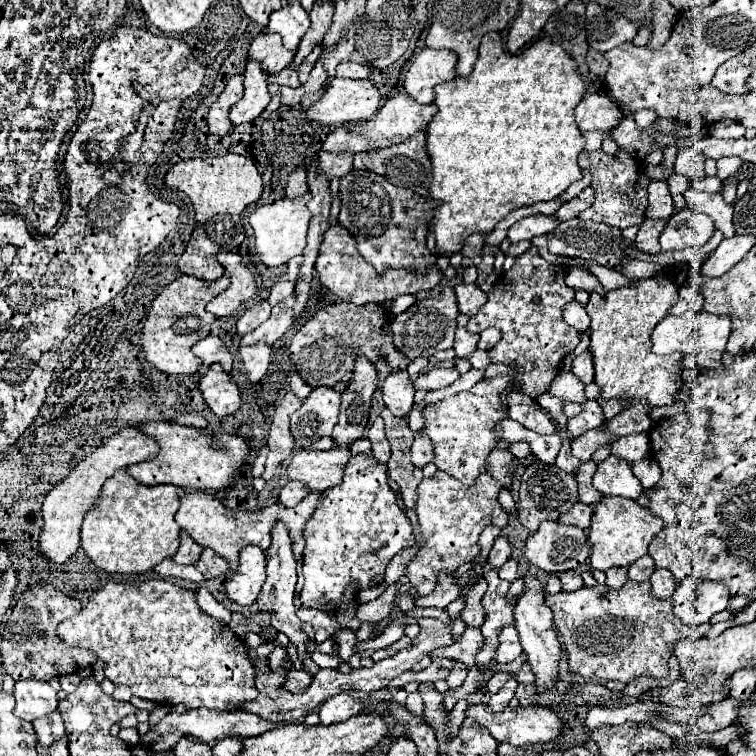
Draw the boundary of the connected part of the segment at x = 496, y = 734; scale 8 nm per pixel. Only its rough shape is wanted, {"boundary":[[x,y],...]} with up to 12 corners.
{"boundary":[[541,706],[465,710],[497,742],[543,744],[563,722]]}

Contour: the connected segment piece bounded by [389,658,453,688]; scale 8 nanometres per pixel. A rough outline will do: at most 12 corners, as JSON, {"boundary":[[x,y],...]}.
{"boundary":[[433,658],[421,672],[403,672],[389,686],[407,682],[445,680],[453,668],[451,658]]}

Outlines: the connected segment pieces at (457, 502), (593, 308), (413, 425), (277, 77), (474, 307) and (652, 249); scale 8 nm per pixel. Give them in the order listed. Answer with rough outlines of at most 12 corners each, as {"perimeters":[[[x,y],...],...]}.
{"perimeters":[[[441,470],[417,486],[425,544],[405,568],[417,596],[477,556],[487,524],[507,525],[501,484]],[[663,276],[591,294],[603,402],[675,404],[681,356],[651,352],[675,302]],[[423,404],[415,406],[409,416],[413,432],[423,430]],[[293,68],[269,76],[269,82],[295,86],[301,84]],[[457,284],[459,312],[475,316],[487,302],[475,284]],[[645,220],[639,226],[635,248],[645,254],[661,250],[663,220]]]}

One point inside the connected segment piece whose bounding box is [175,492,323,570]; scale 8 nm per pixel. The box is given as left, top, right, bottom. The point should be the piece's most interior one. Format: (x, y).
(202, 516)

